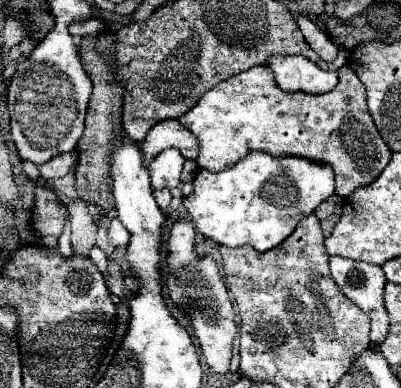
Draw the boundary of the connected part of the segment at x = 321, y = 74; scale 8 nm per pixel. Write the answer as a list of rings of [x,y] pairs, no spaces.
[[[273,55],[265,63],[283,91],[301,91],[309,95],[321,95],[333,91],[339,75],[337,71],[323,71],[301,55]]]

